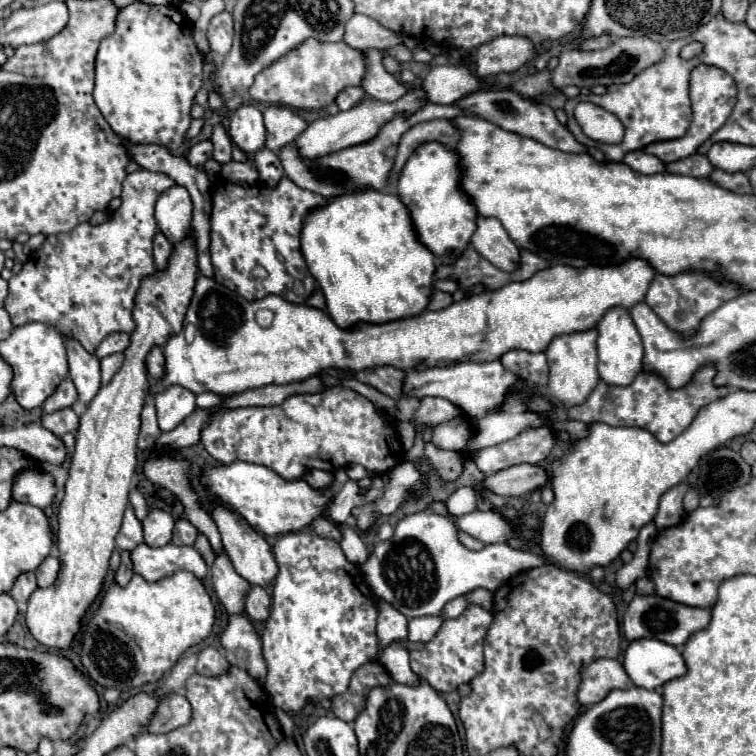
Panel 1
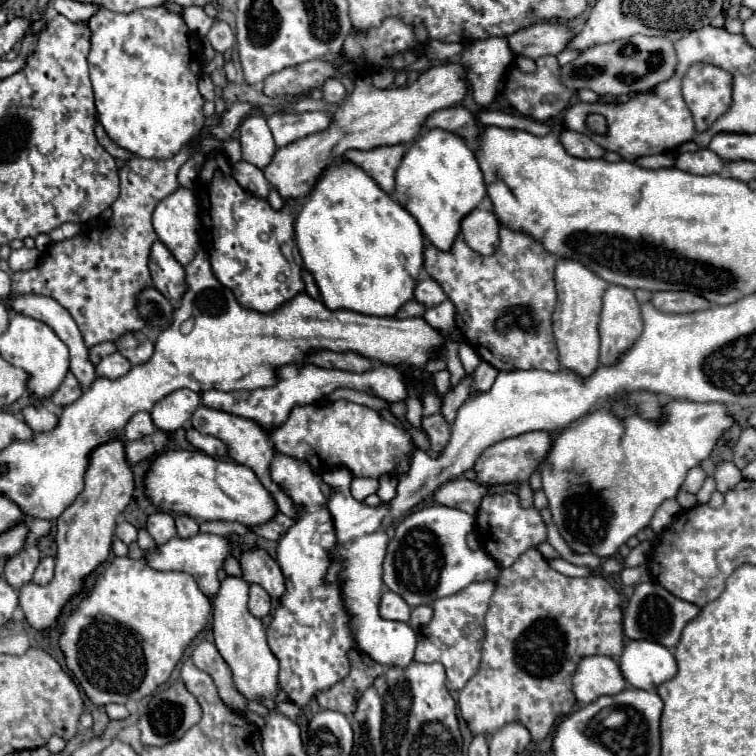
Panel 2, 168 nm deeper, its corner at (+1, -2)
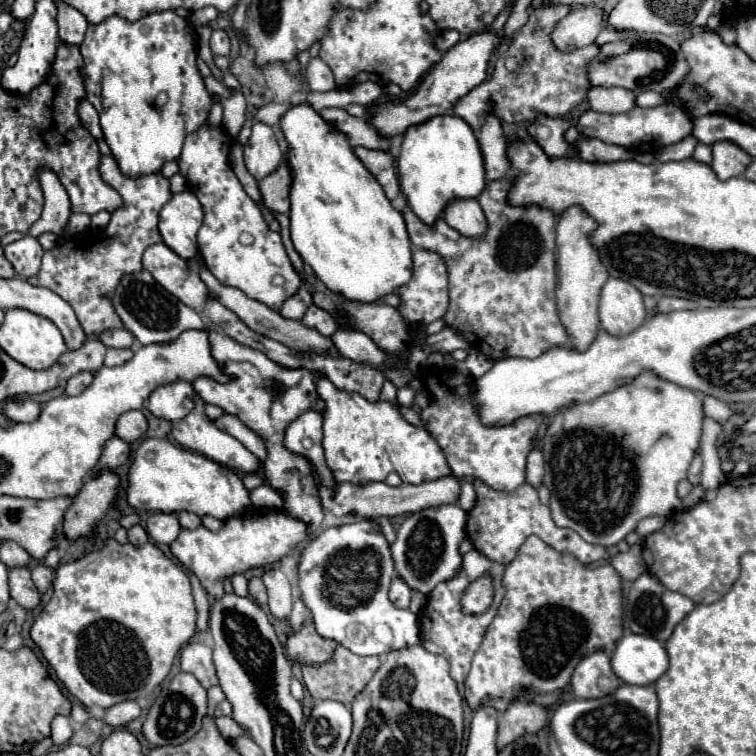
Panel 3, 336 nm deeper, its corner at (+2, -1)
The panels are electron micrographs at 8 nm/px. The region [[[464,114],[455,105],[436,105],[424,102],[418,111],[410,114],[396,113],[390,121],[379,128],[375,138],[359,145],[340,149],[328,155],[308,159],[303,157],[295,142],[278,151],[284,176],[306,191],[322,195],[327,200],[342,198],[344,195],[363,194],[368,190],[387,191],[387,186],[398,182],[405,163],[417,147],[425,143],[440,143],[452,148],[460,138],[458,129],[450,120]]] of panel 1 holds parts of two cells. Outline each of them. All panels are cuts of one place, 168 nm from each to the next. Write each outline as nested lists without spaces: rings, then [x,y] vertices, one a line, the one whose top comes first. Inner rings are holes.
[[[424,102],[423,106],[413,113],[396,113],[390,121],[386,121],[379,128],[375,138],[369,139],[367,142],[340,149],[328,155],[314,157],[314,159],[303,157],[299,147],[293,142],[278,151],[278,158],[281,167],[283,167],[284,176],[291,179],[292,183],[306,191],[322,195],[327,200],[342,198],[344,195],[363,194],[368,190],[384,192],[389,189],[387,186],[390,187],[388,177],[393,168],[402,135],[417,123],[435,119],[451,120],[461,114],[464,114],[464,111],[461,111],[453,104],[436,105],[436,103]]]
[[[435,119],[424,123],[417,123],[406,131],[399,140],[396,157],[393,168],[390,171],[388,182],[395,184],[405,163],[417,147],[425,145],[425,143],[440,143],[445,147],[452,148],[459,141],[460,132],[451,125],[448,119]]]

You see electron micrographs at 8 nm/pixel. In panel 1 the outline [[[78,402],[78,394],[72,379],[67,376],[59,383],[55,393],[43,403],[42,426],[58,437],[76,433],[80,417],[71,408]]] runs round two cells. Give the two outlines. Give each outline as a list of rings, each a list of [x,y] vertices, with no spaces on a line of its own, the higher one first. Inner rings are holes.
[[[67,376],[66,379],[59,383],[55,393],[43,403],[43,414],[51,414],[72,407],[75,402],[78,402],[76,387],[72,379]]]
[[[67,407],[51,414],[42,415],[42,426],[58,437],[64,437],[65,434],[76,433],[79,427],[80,417],[75,414],[73,408]]]

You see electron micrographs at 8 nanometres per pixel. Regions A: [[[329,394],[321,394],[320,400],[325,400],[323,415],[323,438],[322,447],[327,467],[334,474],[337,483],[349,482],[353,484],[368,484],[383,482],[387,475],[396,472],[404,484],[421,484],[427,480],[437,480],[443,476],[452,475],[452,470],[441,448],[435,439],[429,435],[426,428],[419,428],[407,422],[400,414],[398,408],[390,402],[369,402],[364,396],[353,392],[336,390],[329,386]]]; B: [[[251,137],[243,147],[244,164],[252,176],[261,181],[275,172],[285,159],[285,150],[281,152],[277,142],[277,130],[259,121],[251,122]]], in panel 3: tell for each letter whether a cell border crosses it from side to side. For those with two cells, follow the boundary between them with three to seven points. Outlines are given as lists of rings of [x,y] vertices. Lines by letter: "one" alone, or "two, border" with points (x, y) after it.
A: one
B: one

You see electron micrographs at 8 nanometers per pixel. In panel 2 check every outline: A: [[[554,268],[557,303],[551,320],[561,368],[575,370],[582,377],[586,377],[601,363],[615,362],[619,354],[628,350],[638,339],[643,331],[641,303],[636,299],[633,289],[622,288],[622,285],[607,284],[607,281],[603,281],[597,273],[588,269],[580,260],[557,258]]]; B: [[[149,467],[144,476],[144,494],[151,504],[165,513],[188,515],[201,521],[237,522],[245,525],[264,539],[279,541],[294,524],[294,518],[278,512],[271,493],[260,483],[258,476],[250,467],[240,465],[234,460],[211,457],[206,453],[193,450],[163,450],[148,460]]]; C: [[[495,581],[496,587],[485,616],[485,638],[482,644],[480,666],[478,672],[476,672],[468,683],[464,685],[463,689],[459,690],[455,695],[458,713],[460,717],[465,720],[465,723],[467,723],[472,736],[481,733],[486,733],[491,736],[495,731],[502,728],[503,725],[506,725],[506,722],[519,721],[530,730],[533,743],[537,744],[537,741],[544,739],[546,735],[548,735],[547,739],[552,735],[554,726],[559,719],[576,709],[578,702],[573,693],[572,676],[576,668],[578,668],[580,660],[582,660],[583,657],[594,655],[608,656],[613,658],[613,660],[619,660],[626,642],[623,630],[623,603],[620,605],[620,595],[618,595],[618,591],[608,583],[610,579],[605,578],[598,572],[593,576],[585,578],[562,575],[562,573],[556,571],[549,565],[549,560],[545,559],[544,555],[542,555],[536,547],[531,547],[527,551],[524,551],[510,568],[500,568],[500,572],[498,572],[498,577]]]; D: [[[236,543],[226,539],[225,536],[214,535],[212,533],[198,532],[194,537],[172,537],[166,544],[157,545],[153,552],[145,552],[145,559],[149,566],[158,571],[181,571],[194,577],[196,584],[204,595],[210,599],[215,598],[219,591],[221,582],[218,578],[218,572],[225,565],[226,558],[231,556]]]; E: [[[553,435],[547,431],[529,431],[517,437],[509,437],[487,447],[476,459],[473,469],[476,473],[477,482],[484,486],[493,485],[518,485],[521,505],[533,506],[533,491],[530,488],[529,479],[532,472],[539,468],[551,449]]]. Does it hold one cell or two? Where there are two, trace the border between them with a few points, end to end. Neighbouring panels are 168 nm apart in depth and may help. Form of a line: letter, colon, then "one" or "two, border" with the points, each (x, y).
A: two, border (609, 284), (601, 296), (601, 308), (598, 313), (598, 359), (601, 362)
B: two, border (277, 512), (268, 520), (250, 527)
C: one
D: one
E: one

